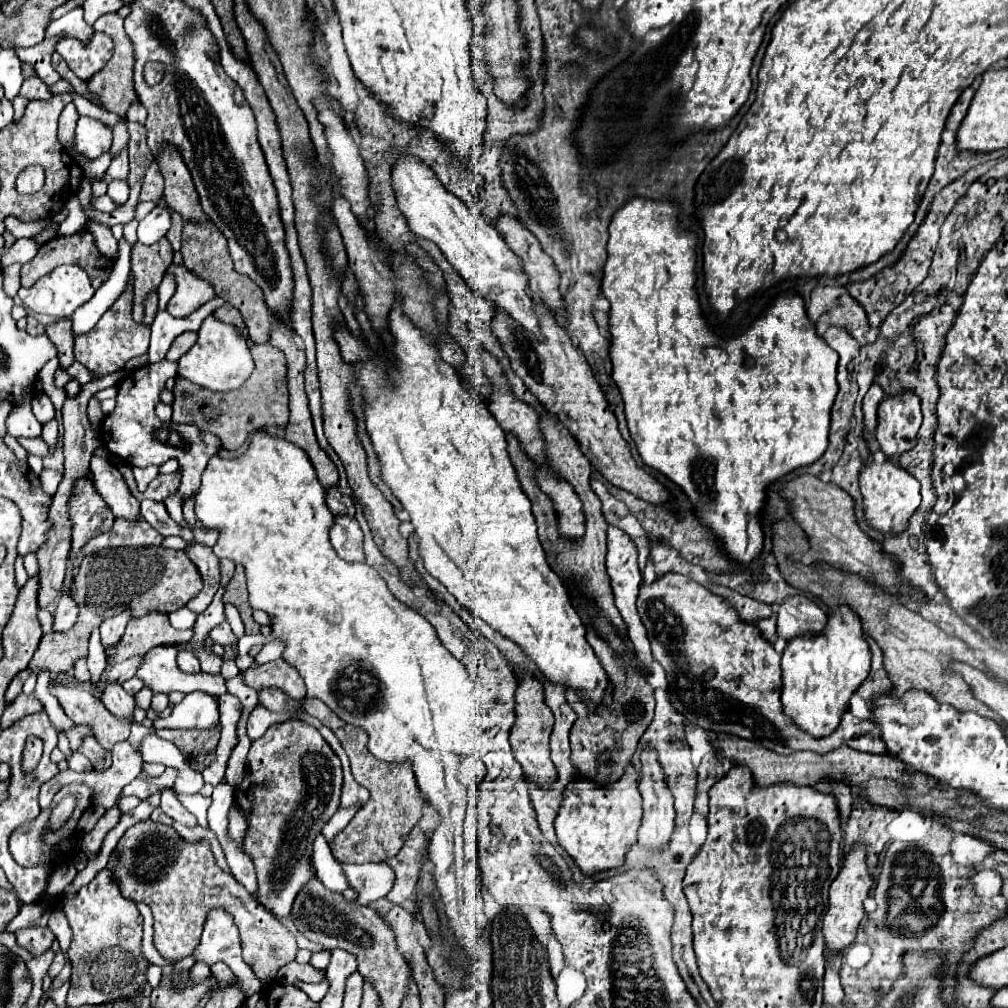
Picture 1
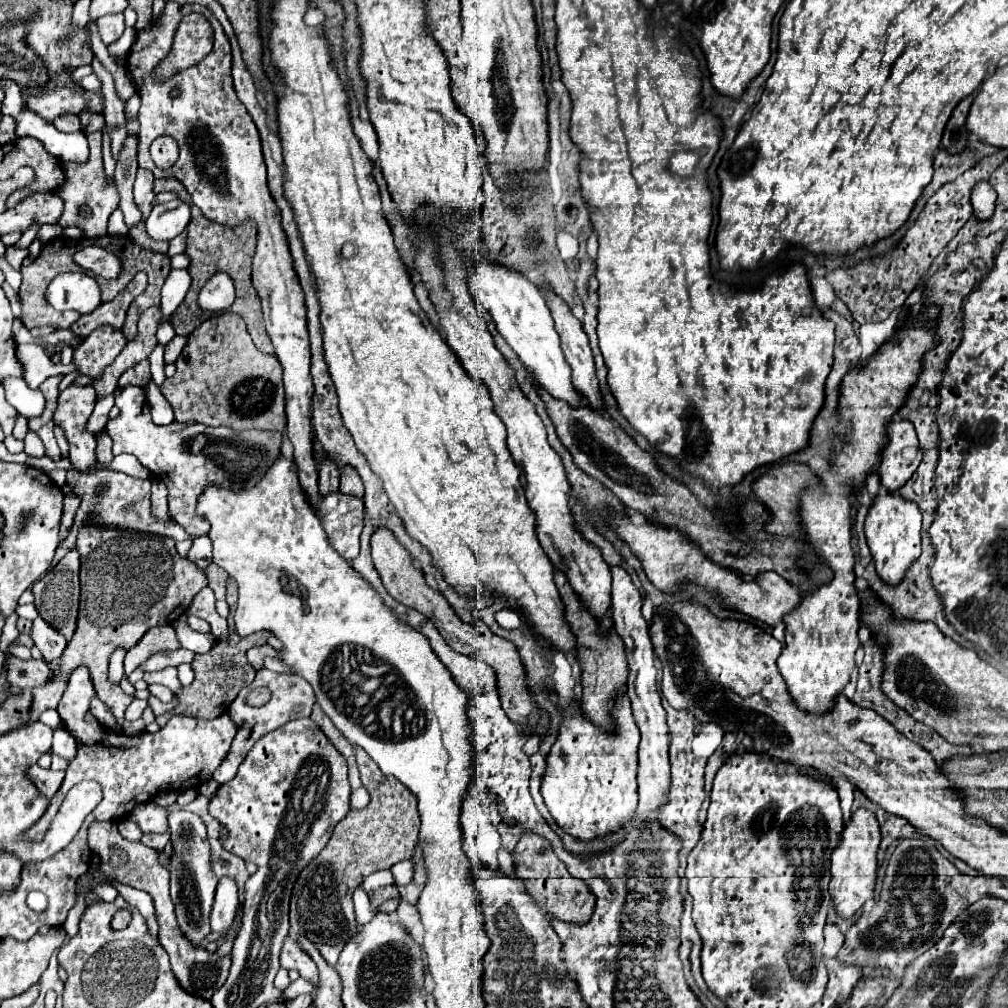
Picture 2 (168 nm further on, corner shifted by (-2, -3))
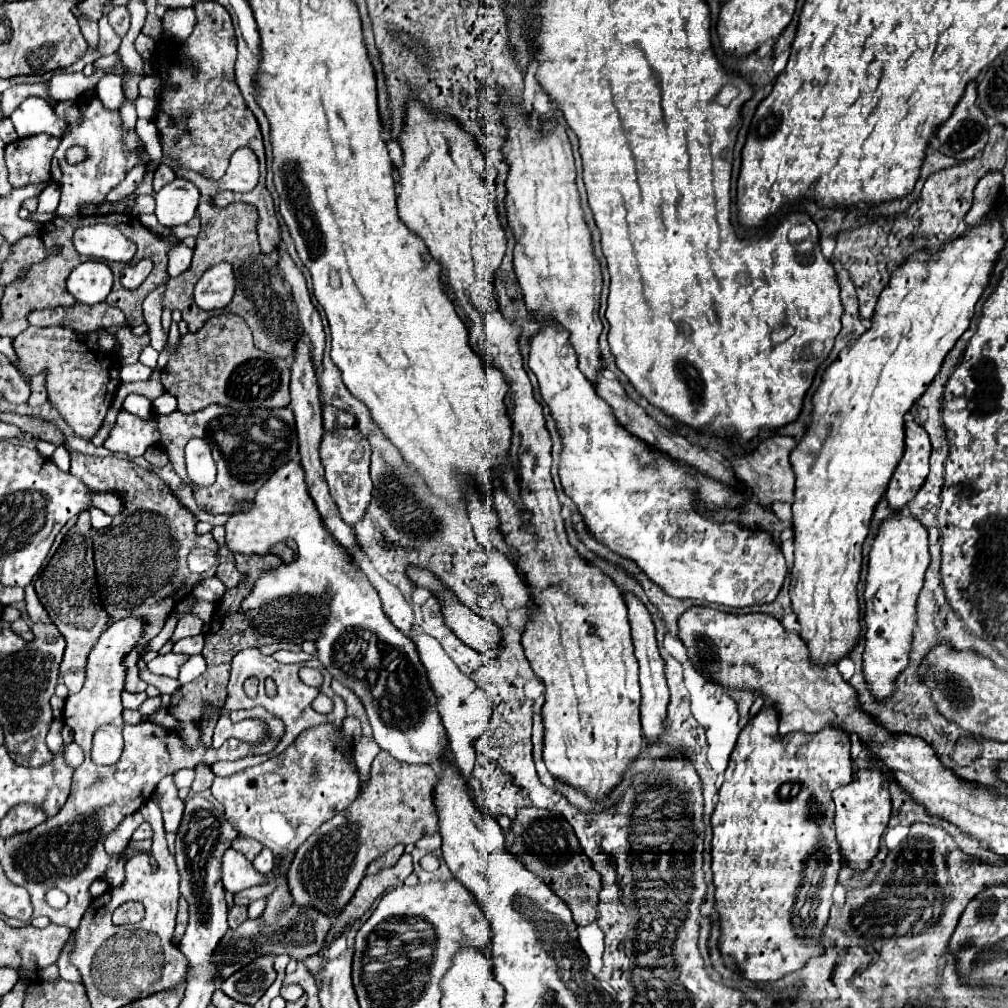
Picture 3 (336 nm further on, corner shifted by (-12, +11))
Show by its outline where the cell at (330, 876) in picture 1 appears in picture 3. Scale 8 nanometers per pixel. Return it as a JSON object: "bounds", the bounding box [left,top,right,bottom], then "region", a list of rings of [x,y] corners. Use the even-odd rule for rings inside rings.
{"bounds":[323,932,347,962],"region":[[[346,932],[336,937],[331,947],[323,952],[324,962],[337,958],[341,953],[347,949]]]}

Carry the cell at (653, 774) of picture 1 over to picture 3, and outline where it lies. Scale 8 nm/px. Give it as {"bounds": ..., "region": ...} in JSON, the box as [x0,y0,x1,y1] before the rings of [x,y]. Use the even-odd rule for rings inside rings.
{"bounds":[625,595,669,743],"region":[[[625,595],[625,603],[629,607],[629,623],[631,623],[631,637],[635,645],[635,657],[639,661],[639,683],[641,683],[641,723],[643,733],[649,743],[657,741],[657,735],[665,729],[665,715],[667,715],[667,703],[669,703],[669,687],[665,681],[665,663],[659,655],[657,641],[655,641],[655,627],[651,621],[651,615],[647,607],[635,597]]]}

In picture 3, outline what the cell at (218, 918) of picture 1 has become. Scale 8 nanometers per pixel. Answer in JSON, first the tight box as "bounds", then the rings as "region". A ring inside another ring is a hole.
{"bounds":[221,847,269,893],"region":[[[229,847],[221,859],[221,881],[227,891],[237,893],[255,885],[265,885],[269,879],[255,871],[253,863],[241,851]]]}

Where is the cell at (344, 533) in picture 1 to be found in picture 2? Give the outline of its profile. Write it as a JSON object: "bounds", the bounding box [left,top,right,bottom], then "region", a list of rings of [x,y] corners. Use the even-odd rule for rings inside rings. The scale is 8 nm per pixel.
{"bounds":[317,493,365,561],"region":[[[333,493],[319,501],[317,515],[327,531],[327,539],[345,561],[353,561],[359,555],[359,535],[365,519],[363,509],[361,499],[343,493]]]}

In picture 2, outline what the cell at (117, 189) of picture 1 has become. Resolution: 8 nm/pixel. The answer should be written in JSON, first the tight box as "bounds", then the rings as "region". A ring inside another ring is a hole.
{"bounds":[109,209,129,237],"region":[[[115,209],[109,217],[109,235],[111,237],[127,237],[127,233],[129,233],[129,227],[123,221],[123,213],[121,213],[121,209]]]}

